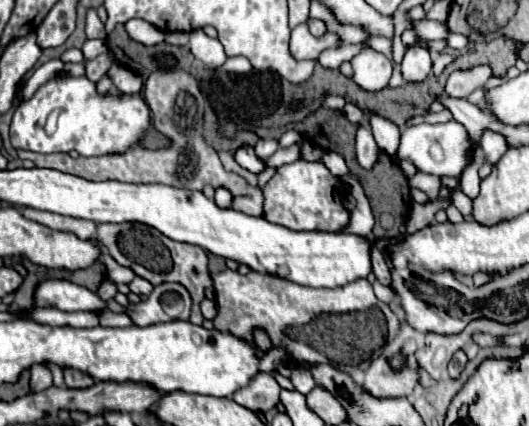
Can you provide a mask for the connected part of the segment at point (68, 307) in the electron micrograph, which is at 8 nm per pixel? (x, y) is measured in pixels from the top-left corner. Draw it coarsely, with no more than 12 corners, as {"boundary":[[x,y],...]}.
{"boundary":[[60,279],[40,283],[38,307],[102,313],[106,303],[86,287]]}

